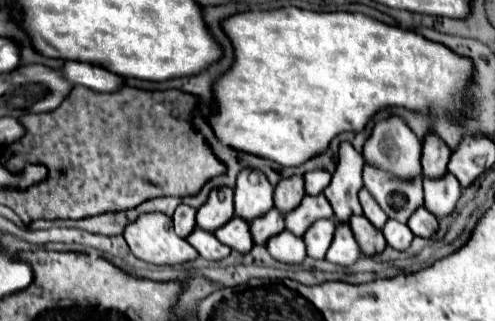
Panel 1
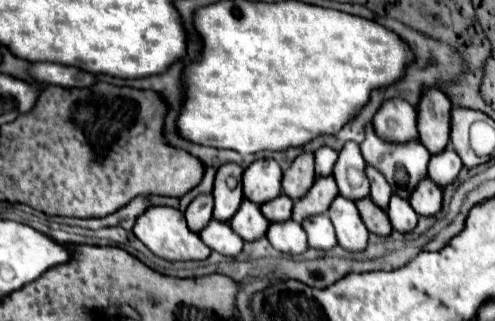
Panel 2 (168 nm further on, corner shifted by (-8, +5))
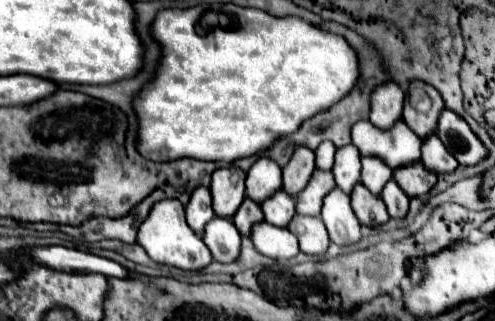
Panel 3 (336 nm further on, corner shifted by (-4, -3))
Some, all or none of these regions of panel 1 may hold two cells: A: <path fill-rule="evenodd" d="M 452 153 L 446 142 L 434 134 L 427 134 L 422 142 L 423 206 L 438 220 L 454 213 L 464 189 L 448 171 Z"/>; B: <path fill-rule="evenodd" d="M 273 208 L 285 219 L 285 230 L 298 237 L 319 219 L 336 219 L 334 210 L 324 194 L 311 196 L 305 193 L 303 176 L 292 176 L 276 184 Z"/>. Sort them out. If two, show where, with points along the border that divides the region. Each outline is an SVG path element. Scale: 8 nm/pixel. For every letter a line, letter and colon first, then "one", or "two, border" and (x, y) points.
A: two, border (449, 172), (439, 179), (422, 177)
B: two, border (307, 194), (296, 206), (284, 216)

